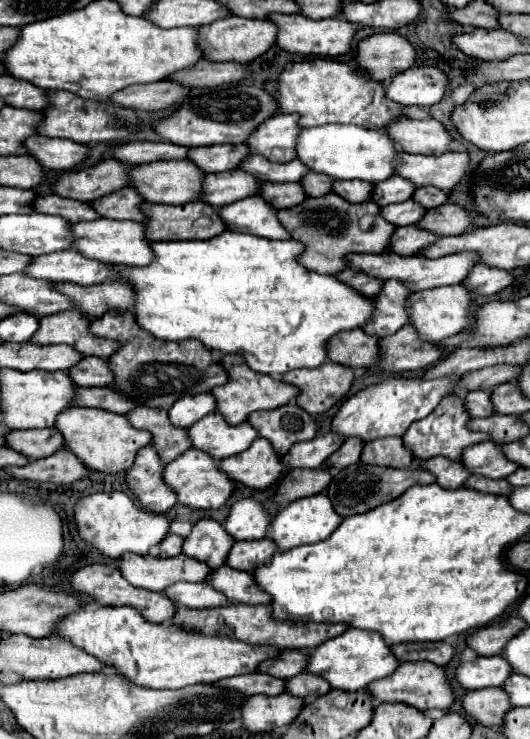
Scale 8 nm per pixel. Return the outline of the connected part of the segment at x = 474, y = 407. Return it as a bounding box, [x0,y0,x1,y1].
[464,390,494,418]

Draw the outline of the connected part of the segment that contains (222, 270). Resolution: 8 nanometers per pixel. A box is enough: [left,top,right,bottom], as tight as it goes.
[112,232,372,378]

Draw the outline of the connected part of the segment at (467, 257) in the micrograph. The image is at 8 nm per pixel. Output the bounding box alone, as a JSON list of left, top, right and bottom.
[348,252,478,292]

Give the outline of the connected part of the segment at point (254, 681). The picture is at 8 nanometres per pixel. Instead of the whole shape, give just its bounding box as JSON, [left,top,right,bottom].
[214,672,284,696]

